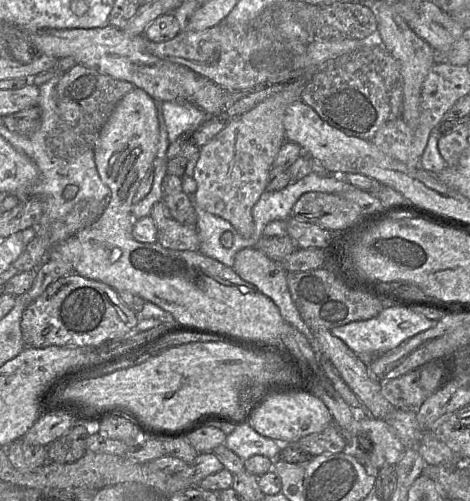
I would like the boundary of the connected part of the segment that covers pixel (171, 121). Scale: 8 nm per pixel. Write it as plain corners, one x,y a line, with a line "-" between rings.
167,101
162,104
161,109
170,143
175,142
182,134
195,130
207,117
201,108
192,103

